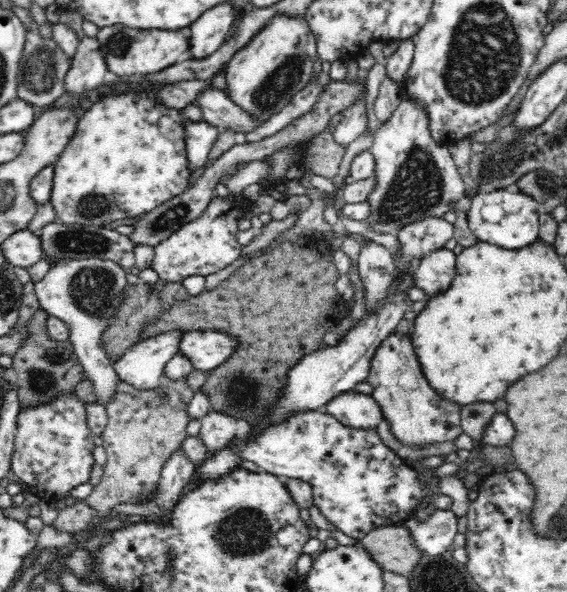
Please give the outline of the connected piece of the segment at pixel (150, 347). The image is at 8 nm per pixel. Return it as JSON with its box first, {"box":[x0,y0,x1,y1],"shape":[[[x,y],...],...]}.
{"box":[113,330,183,390],"shape":[[[183,330],[146,337],[113,364],[121,382],[136,390],[156,390],[164,381],[163,368],[178,352]]]}

